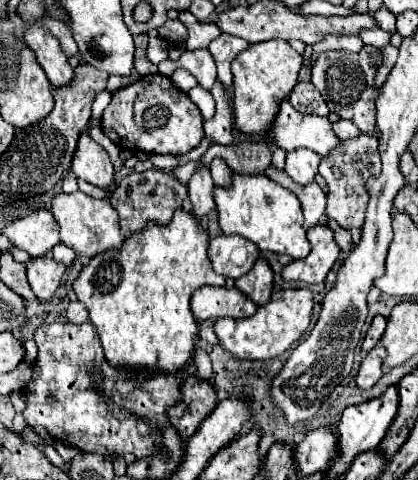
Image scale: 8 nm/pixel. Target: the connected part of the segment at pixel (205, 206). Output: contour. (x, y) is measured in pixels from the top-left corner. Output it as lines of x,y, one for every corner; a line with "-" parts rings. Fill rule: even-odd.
200,167
192,179
188,181
188,197
192,201
192,215
204,223
206,217
210,215
210,211
214,209
214,181
210,177
210,169
208,167

